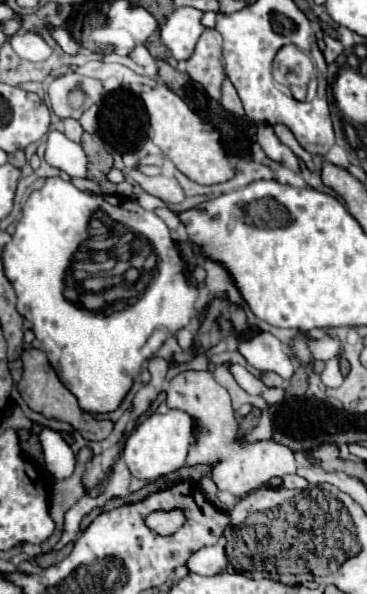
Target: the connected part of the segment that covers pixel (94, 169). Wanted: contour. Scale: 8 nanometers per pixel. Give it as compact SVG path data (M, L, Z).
M83 134L83 140L81 140L81 146L83 150L87 152L87 158L89 158L89 164L87 164L87 178L97 182L97 186L101 188L101 192L107 192L107 194L115 194L117 188L115 184L109 184L109 180L105 178L107 172L113 168L113 160L111 160L111 154L105 152L95 140L91 134Z

